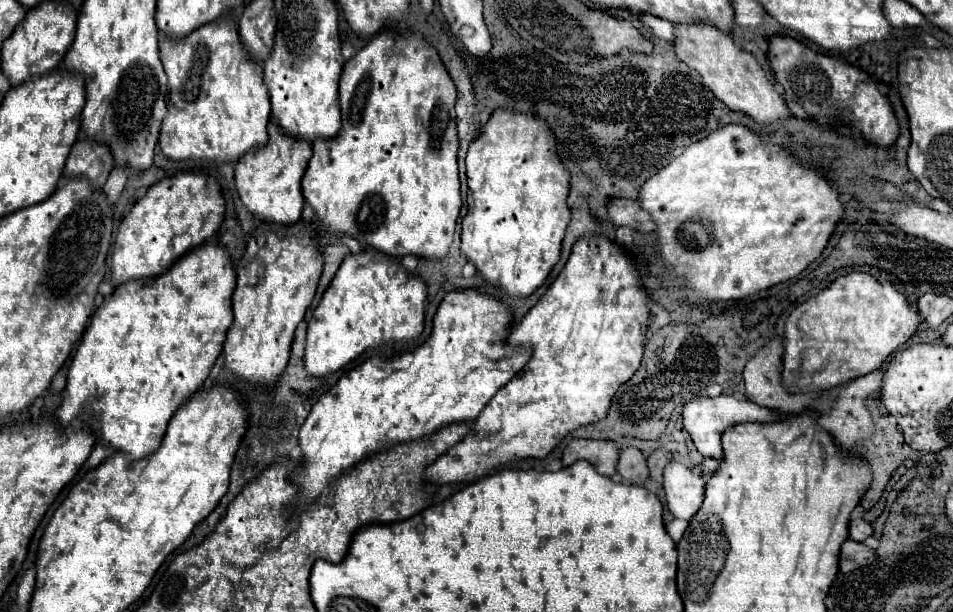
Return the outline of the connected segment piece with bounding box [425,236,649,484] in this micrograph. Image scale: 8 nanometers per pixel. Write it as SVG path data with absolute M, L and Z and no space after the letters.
M579 238L557 280L549 286L537 306L523 316L507 340L507 344L513 348L519 346L533 350L529 362L491 398L491 402L473 422L467 436L439 456L439 460L427 466L425 480L431 484L473 482L501 464L523 458L545 458L575 428L603 420L603 416L607 416L607 408L611 406L611 398L619 386L635 374L643 356L649 306L647 294L639 290L637 280L637 268L607 238Z

